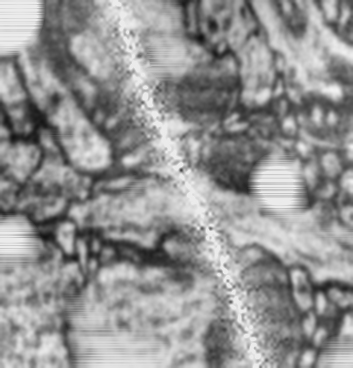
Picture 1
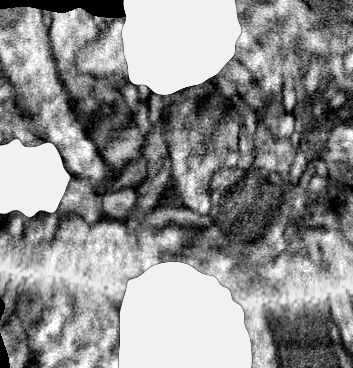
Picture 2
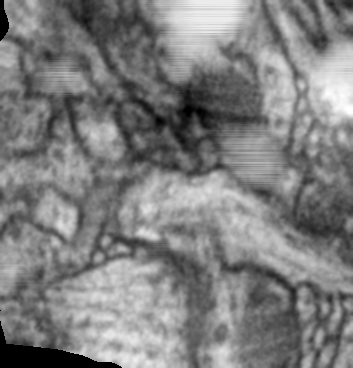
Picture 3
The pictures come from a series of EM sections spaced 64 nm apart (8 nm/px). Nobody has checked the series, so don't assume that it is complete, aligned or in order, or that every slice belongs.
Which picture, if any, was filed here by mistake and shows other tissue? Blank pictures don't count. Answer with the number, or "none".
none

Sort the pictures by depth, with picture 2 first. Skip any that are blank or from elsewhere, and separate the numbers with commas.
2, 1, 3

